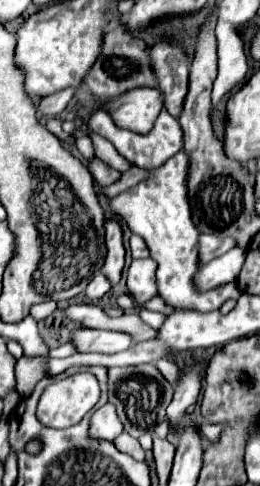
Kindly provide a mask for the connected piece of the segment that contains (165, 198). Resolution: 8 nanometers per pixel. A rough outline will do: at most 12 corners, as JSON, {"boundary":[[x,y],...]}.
{"boundary":[[188,155],[110,199],[158,263],[172,309],[216,311],[236,283],[196,287]]}

